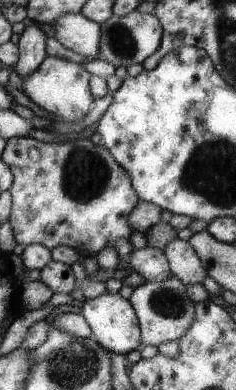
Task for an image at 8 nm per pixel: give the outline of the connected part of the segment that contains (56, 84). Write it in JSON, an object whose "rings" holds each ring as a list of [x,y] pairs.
{"rings":[[[47,56],[40,63],[38,70],[22,79],[22,90],[30,100],[47,114],[52,115],[60,122],[78,123],[88,114],[90,104],[94,102],[91,93],[91,74],[82,68],[80,63],[70,62],[59,58]]]}

